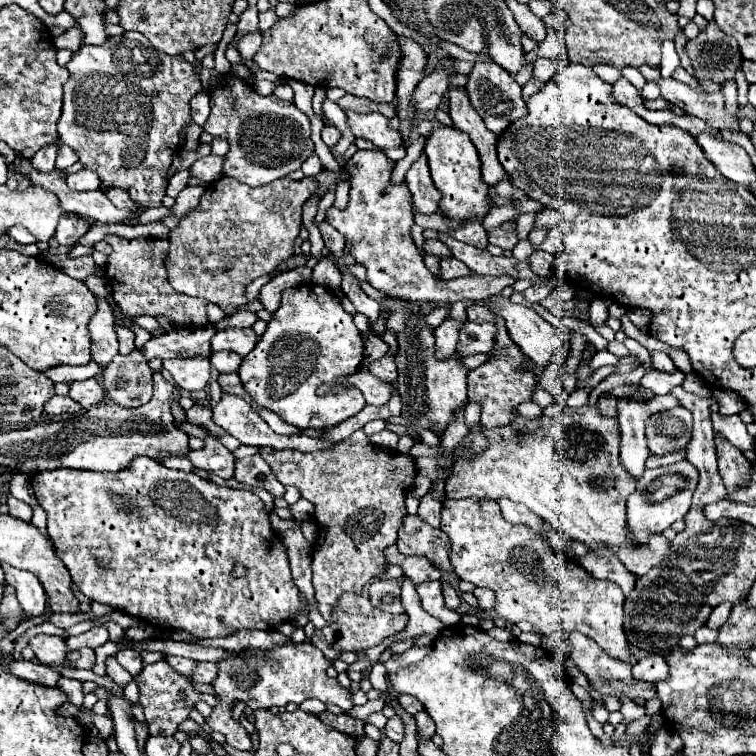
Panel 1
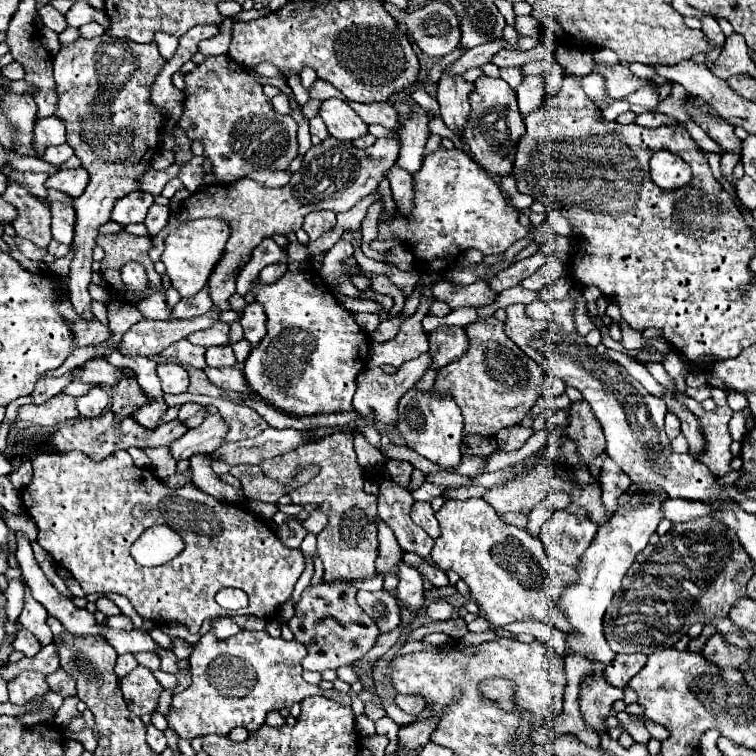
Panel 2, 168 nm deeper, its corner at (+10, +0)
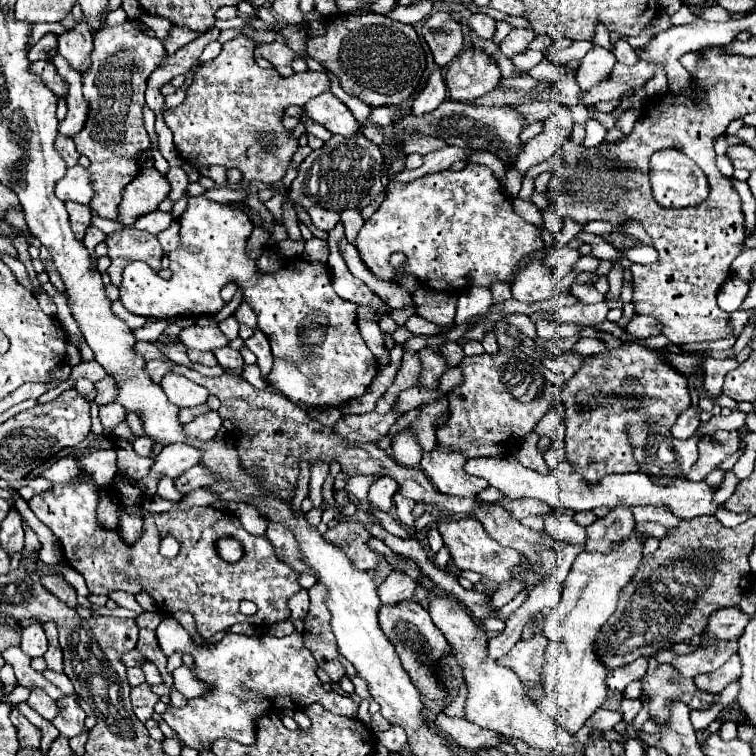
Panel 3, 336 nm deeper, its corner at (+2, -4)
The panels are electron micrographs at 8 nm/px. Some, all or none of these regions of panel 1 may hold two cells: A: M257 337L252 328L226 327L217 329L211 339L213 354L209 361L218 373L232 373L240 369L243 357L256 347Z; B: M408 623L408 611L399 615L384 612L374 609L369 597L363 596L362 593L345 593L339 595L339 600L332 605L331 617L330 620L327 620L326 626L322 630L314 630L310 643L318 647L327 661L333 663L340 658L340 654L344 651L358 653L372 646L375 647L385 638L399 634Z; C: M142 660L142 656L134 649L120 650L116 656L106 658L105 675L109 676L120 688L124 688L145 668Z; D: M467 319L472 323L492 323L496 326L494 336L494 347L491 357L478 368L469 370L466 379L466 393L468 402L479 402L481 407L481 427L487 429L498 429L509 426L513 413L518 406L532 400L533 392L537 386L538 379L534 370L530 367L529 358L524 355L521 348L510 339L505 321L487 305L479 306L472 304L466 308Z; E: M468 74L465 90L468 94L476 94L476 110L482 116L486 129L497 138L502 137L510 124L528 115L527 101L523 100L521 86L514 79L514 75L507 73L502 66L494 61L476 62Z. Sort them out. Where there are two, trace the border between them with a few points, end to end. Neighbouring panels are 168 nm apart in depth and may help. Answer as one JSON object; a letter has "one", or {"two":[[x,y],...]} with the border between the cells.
{"A":{"two":[[213,352],[228,350],[238,353],[242,357]]},"B":"one","C":{"two":[[115,656],[115,659],[121,666],[133,676]]},"D":"one","E":"one"}

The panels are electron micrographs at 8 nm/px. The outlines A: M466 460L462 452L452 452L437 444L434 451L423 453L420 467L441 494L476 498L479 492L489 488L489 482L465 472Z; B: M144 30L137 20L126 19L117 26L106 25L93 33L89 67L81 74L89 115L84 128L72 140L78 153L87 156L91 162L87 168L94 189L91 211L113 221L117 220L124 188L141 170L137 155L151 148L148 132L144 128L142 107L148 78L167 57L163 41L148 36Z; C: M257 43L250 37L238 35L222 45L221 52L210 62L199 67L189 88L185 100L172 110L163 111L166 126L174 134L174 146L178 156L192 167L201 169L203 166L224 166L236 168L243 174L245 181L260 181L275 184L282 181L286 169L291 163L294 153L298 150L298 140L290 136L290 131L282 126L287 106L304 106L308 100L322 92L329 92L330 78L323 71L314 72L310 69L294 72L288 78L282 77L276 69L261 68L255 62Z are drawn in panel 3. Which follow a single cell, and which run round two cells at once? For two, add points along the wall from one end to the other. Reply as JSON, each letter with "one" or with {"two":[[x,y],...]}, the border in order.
{"A":"one","B":"one","C":"one"}

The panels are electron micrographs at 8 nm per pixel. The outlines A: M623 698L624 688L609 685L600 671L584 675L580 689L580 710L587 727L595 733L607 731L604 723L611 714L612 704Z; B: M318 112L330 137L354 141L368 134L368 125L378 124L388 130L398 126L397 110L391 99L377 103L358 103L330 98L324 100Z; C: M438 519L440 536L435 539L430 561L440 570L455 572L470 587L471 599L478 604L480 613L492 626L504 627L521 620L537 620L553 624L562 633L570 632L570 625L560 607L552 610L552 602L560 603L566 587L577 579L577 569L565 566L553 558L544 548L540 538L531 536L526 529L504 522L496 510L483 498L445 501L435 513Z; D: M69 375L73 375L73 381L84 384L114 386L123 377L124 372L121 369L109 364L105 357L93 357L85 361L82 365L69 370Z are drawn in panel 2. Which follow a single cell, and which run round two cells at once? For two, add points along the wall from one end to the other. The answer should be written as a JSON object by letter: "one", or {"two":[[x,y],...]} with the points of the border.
{"A":"one","B":{"two":[[346,101],[357,113],[369,124]]},"C":"one","D":"one"}

